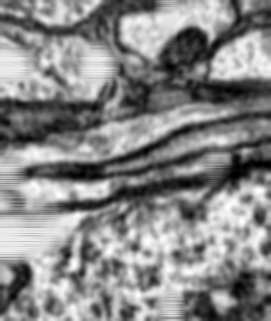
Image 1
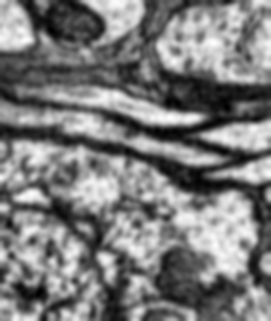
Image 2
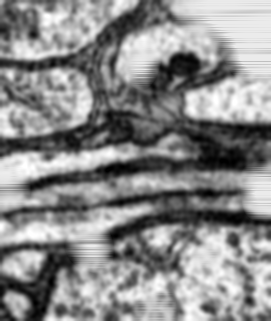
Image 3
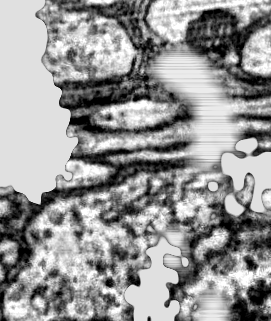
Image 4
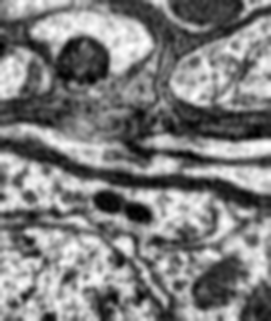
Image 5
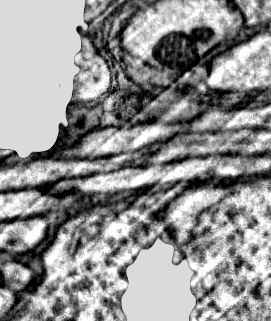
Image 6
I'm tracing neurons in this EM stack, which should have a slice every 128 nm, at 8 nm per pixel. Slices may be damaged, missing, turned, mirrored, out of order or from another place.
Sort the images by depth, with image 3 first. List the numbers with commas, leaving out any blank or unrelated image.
3, 6, 1, 4, 2, 5

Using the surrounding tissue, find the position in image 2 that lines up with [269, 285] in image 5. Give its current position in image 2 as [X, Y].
[244, 256]

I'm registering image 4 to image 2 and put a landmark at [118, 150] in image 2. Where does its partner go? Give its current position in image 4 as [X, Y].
[157, 162]

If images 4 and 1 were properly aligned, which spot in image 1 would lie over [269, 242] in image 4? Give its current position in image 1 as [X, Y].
[254, 253]

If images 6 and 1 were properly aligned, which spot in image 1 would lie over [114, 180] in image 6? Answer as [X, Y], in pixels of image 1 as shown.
[116, 182]

